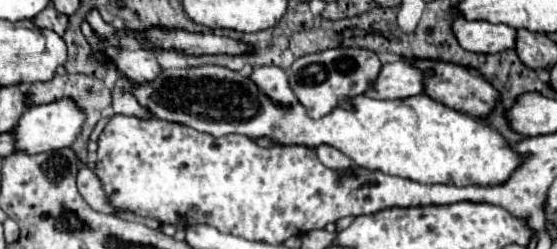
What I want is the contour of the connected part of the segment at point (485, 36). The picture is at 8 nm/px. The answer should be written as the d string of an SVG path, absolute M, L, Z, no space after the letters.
M462 16L454 20L454 34L460 46L470 52L494 54L514 48L516 44L516 28L506 24L490 24L484 20L468 22Z

